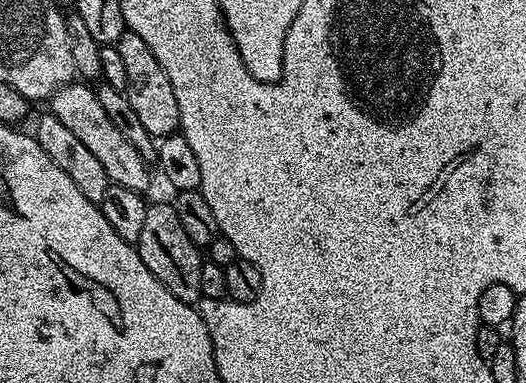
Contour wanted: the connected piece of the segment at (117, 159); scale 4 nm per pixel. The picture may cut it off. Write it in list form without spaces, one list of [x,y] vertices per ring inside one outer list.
[[[81,80],[69,82],[48,99],[47,110],[95,155],[95,160],[99,160],[99,164],[103,164],[103,172],[107,172],[112,185],[145,192],[149,186],[150,163],[141,158],[135,147],[112,124],[110,117],[103,110],[103,105],[99,104],[99,96],[92,85]]]

